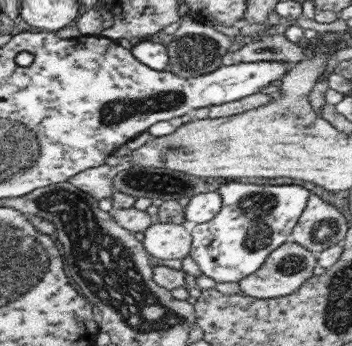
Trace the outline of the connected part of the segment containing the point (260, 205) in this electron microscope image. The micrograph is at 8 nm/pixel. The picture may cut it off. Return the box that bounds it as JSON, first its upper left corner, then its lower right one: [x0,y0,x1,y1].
[190,181,311,282]

